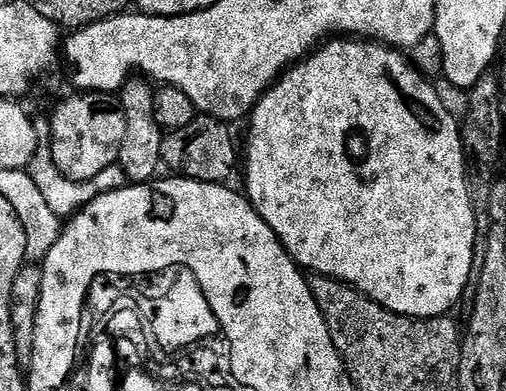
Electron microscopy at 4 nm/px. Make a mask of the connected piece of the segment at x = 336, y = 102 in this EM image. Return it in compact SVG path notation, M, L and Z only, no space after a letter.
M367 39L328 40L276 80L255 102L249 113L250 119L245 196L261 219L269 223L296 265L307 271L312 269L312 274L342 281L402 317L442 317L452 312L450 309L462 299L467 284L468 289L472 284L473 270L477 265L477 226L475 208L471 206L471 186L467 184L467 162L463 159L463 135L456 114L449 112L445 103L441 103L441 95L437 95L435 85L418 73L402 52Z

